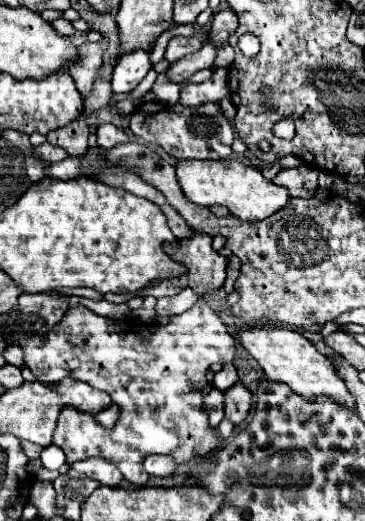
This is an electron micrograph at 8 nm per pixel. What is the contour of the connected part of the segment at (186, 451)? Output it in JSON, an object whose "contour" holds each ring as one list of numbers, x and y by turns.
{"contour":[[198,297,192,309,172,317,170,325,158,327,148,339,140,337,134,331,128,331,126,323,100,317,90,309,78,305,70,307,60,322,46,332,46,335,22,337,18,345,24,349,26,367,30,367,38,381,52,385,62,381,64,377,74,377,78,381,88,383,94,389,106,391,112,397,112,401,120,405,120,419,112,431,100,427,94,421,94,415,90,413,80,413,72,407,66,407,60,413,60,421,54,433,54,445,58,445,66,453,66,461,70,465,80,459,102,457,114,463,132,487,140,489,148,481,148,473,142,465,148,455,168,455,176,463,186,463,194,457,206,457,208,453,218,449,216,433,214,429,210,431,208,415,204,413,204,395,212,389,212,385,208,385,206,371,212,363,232,363,234,337,228,333,226,325,202,297]]}

